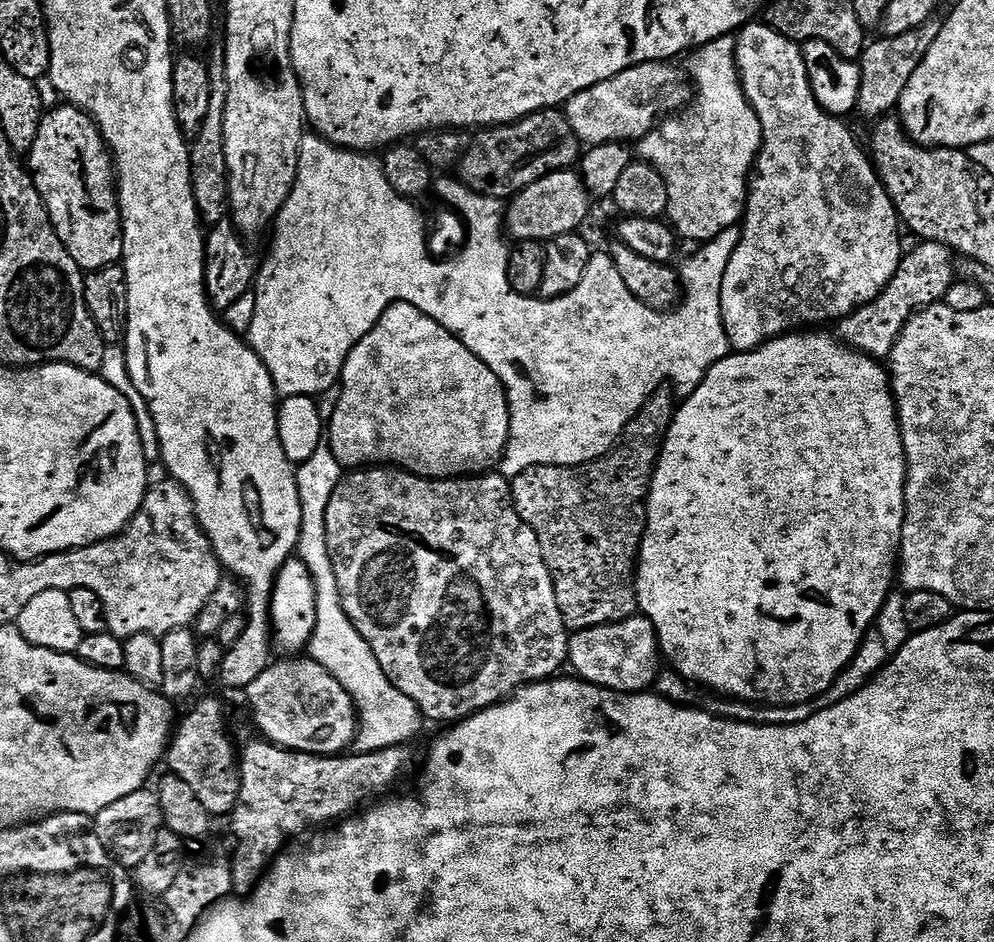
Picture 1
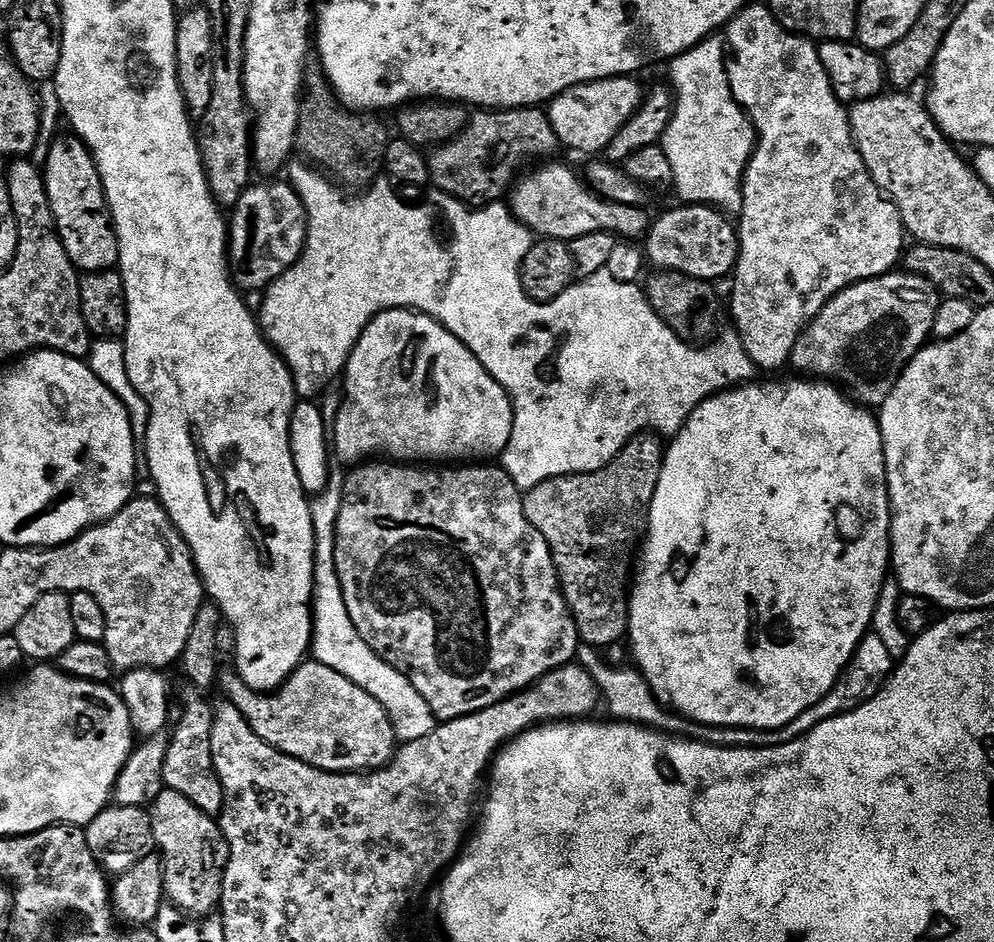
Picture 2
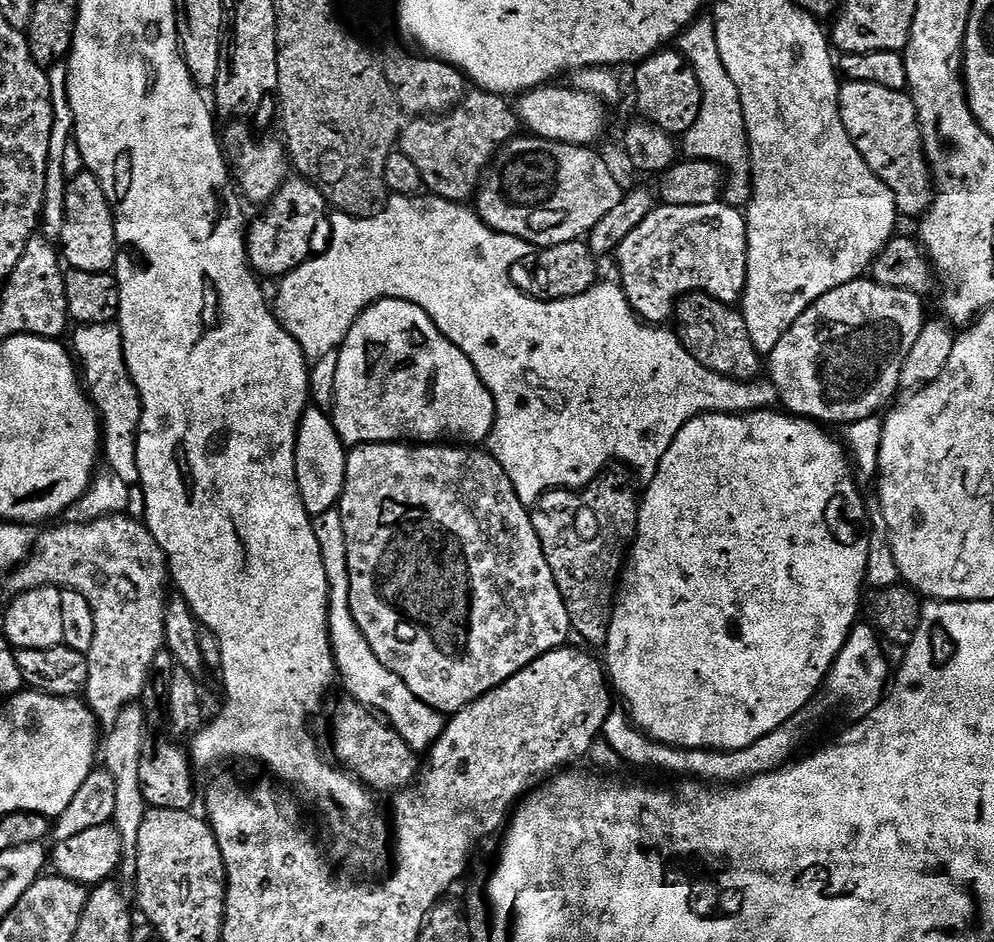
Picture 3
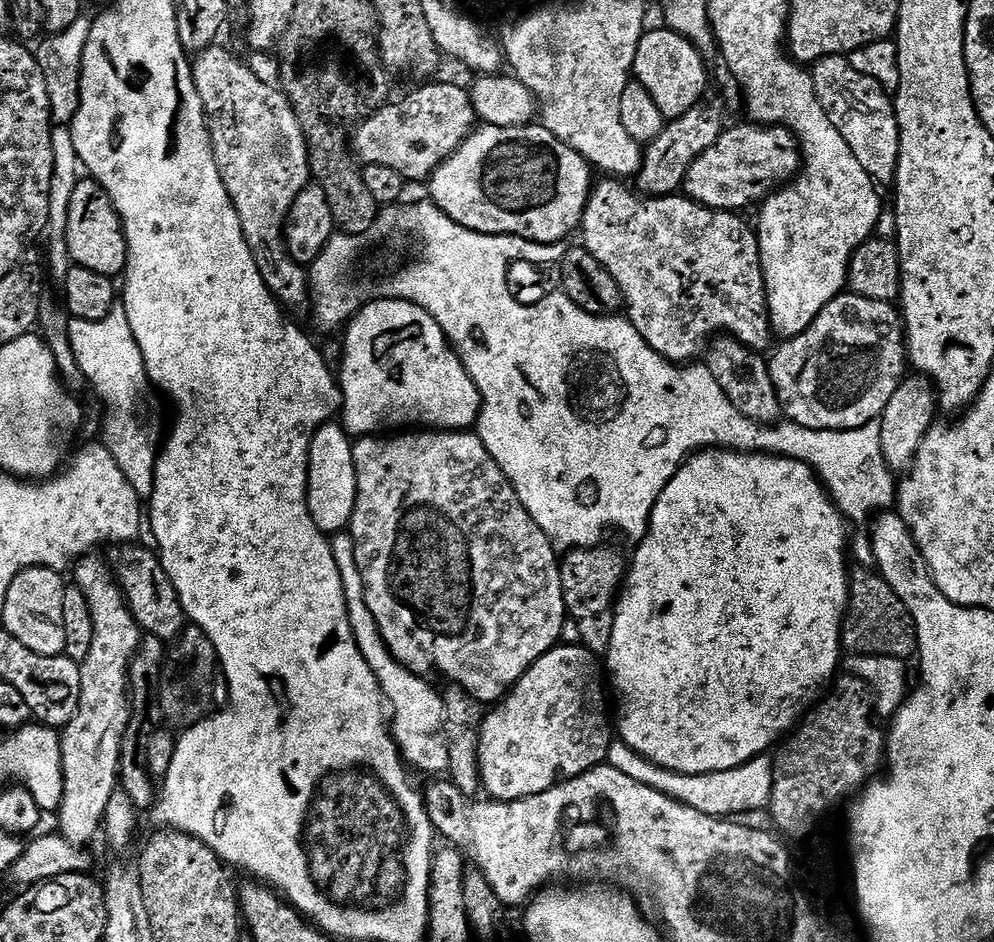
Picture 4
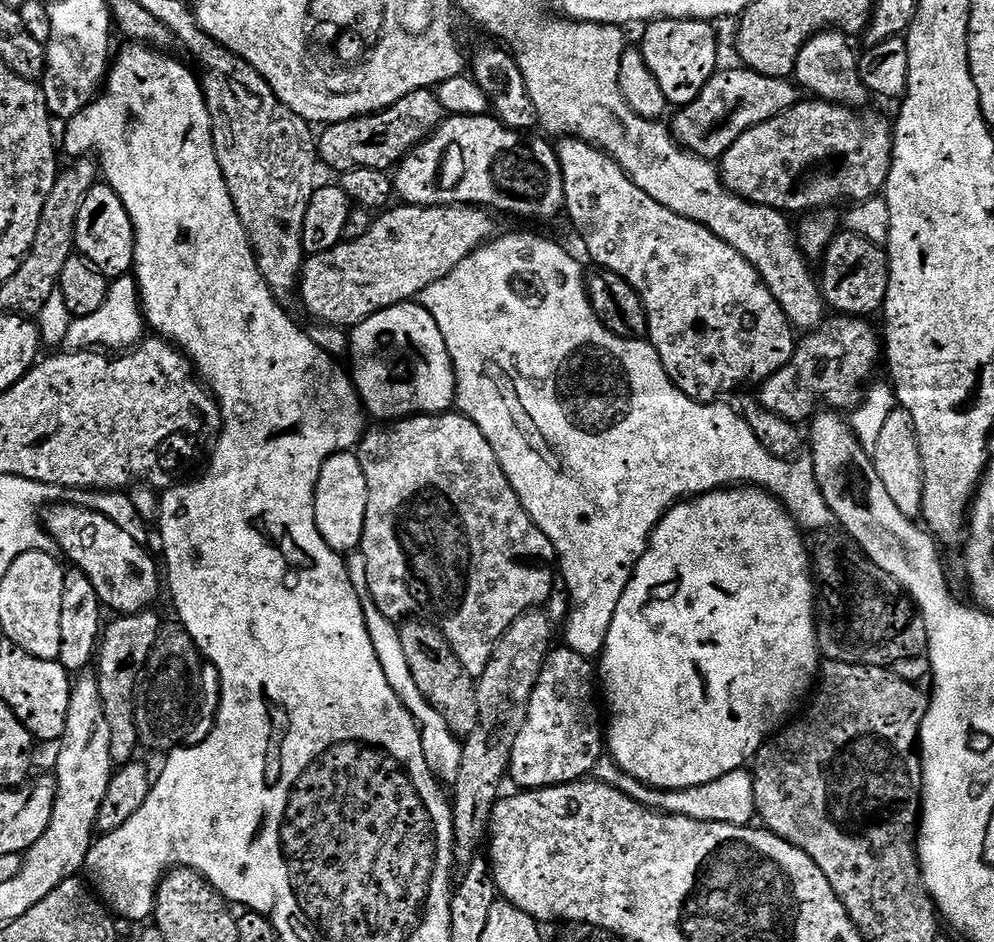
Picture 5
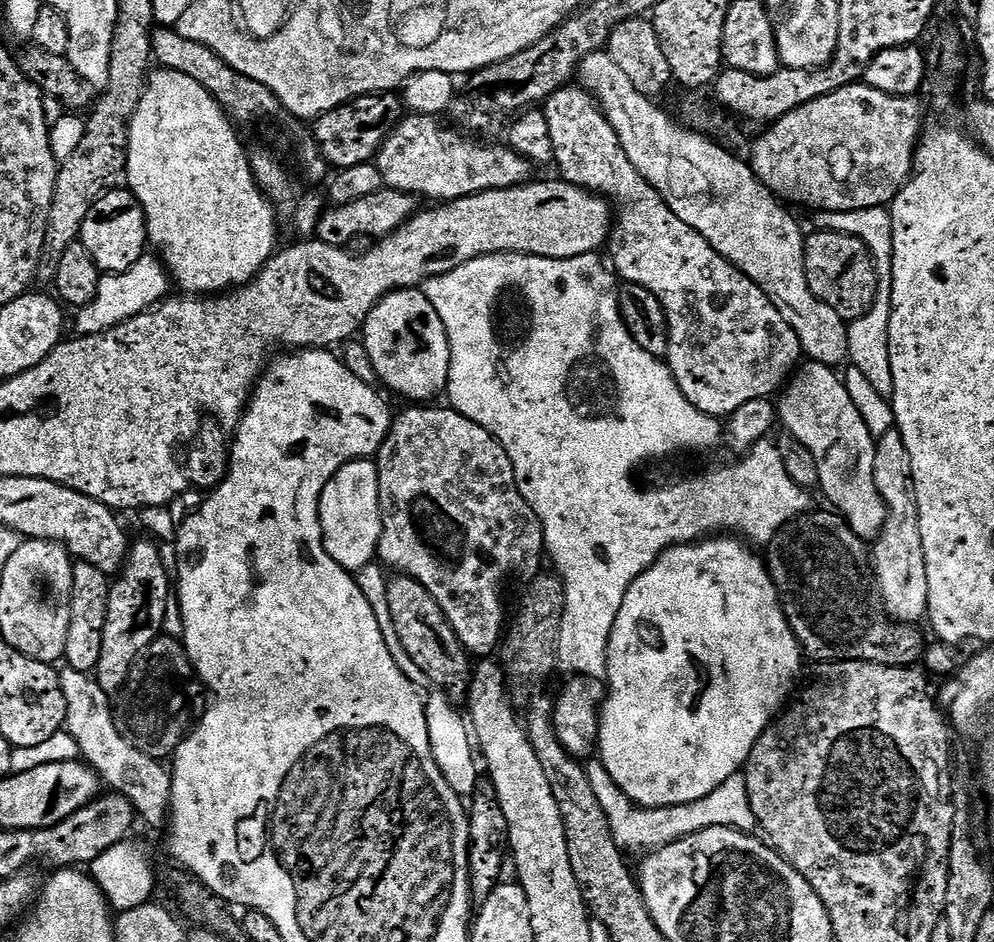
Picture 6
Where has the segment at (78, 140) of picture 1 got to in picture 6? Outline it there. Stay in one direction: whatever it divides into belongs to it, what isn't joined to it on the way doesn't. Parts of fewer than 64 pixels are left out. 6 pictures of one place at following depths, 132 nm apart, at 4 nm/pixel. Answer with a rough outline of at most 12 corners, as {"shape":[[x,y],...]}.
{"shape":[[128,190],[105,192],[79,243],[104,274],[146,254],[148,223]]}

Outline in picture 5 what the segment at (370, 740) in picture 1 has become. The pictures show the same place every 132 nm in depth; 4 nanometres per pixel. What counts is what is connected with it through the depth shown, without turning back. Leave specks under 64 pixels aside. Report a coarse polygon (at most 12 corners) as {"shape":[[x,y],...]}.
{"shape":[[357,550],[348,577],[386,682],[420,727],[441,785],[455,785],[462,744],[410,672],[400,628],[378,610]]}

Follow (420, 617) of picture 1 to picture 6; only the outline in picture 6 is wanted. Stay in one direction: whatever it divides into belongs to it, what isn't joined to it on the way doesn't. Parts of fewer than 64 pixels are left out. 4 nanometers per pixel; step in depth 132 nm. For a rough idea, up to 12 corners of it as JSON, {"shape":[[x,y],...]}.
{"shape":[[408,406],[378,453],[379,559],[469,653],[544,531],[503,446]]}

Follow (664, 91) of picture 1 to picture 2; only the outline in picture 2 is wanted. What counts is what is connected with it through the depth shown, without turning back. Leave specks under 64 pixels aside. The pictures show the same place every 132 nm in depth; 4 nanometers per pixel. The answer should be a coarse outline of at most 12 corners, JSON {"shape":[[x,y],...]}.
{"shape":[[639,79],[558,94],[546,111],[565,149],[600,152],[638,110]]}

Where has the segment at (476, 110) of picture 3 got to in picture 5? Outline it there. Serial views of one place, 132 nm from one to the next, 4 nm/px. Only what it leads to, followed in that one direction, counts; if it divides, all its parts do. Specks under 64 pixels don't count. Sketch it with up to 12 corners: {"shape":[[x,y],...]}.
{"shape":[[435,91],[329,124],[336,174],[392,170],[445,119]]}

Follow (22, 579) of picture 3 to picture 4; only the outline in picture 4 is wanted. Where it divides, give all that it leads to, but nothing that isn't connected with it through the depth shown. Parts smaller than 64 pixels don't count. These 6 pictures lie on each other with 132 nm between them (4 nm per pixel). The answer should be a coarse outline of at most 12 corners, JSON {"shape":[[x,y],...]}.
{"shape":[[111,563],[75,565],[94,642],[62,730],[59,835],[91,845],[118,790],[142,629]]}

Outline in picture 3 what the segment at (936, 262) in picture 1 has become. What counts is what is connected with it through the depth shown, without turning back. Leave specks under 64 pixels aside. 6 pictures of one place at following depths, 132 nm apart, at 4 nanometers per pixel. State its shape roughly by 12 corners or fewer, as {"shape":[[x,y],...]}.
{"shape":[[851,280],[766,358],[791,415],[883,413],[926,323],[921,296]]}

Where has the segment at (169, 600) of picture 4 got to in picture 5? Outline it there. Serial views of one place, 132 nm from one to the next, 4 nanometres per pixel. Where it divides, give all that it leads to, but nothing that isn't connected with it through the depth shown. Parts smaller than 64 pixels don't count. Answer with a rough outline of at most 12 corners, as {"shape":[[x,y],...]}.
{"shape":[[53,503],[42,523],[105,609],[149,611],[162,572],[106,514]]}

